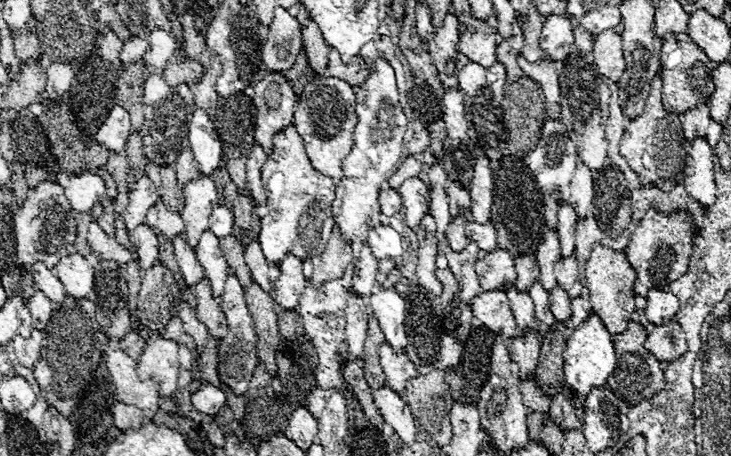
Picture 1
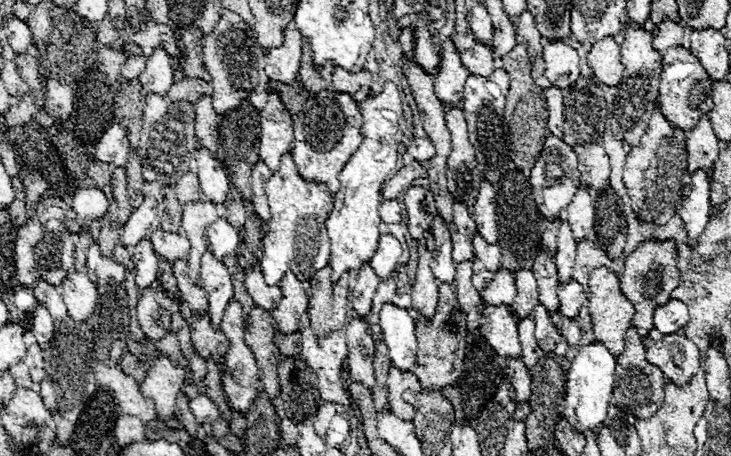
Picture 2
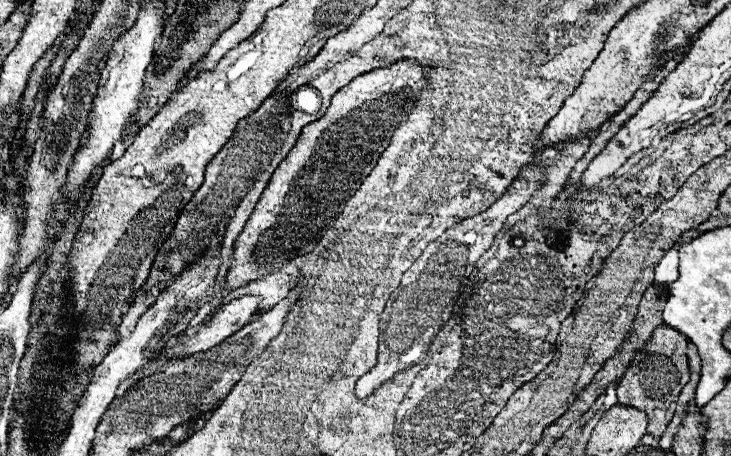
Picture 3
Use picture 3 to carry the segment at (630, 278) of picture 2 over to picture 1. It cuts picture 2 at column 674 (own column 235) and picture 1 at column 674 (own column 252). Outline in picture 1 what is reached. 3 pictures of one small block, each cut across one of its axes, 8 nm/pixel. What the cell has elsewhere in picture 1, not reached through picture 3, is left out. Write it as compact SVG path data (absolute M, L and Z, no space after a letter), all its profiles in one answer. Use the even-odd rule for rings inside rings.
M650 208L644 214L626 250L628 262L632 264L632 268L636 268L634 292L638 296L646 298L648 288L664 288L686 272L688 258L694 252L694 232L696 224L692 220L692 214L688 212L656 212L654 208Z

